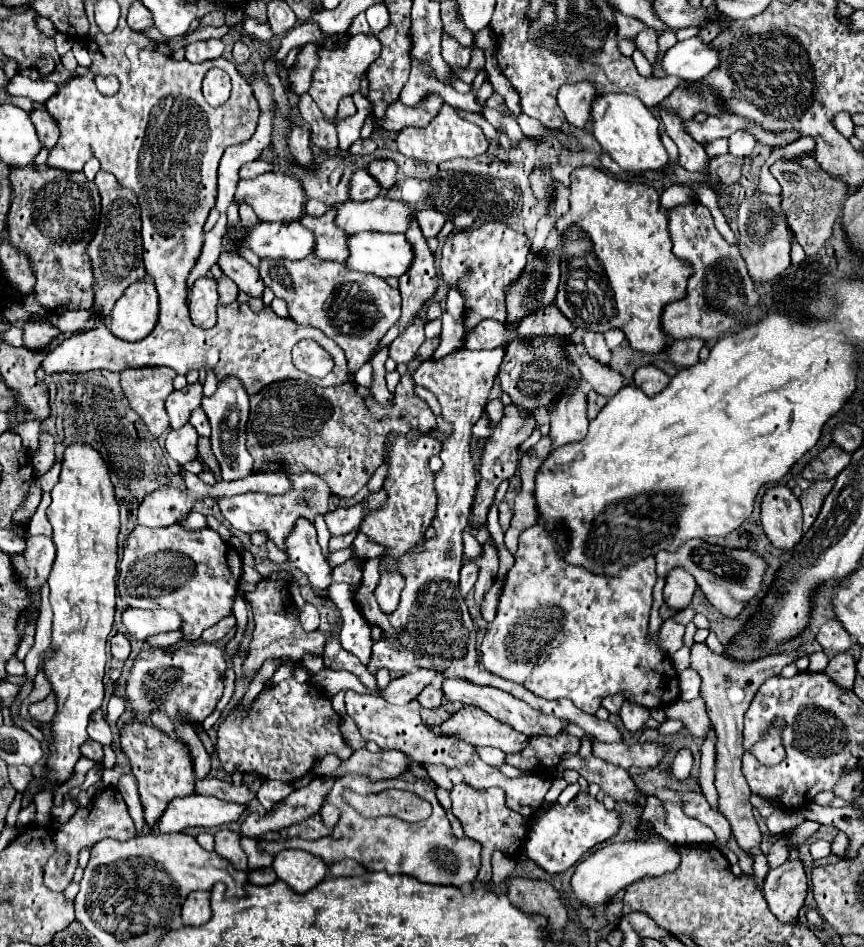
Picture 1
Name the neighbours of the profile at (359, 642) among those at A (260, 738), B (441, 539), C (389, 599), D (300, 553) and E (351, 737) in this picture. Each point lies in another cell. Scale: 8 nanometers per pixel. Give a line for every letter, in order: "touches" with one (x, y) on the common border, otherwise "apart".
A: apart
B: touches (359, 611)
C: apart
D: touches (329, 591)
E: apart

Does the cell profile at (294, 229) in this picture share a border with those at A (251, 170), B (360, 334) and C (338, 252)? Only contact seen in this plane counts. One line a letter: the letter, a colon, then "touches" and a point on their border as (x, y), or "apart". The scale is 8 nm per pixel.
A: apart
B: touches (287, 258)
C: touches (314, 235)

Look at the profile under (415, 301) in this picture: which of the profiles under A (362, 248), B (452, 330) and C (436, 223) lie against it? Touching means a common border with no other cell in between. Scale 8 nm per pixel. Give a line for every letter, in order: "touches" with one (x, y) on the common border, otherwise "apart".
A: touches (414, 255)
B: apart
C: touches (420, 229)

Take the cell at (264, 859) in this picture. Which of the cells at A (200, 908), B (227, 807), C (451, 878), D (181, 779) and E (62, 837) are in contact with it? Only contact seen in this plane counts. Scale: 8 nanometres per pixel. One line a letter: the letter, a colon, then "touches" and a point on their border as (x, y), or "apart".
A: apart
B: apart
C: touches (264, 850)
D: apart
E: apart

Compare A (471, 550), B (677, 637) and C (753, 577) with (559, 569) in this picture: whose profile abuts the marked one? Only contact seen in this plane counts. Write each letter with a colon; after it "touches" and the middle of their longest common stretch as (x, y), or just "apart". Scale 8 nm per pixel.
A: apart
B: touches (662, 646)
C: touches (655, 566)

